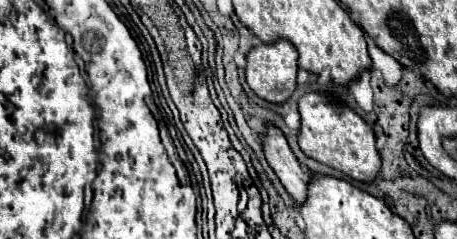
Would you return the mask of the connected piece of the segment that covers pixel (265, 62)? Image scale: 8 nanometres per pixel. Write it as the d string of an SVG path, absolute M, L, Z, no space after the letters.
M277 40L269 44L259 44L249 50L247 54L247 66L245 76L249 88L263 100L281 104L289 100L289 96L295 90L295 78L297 78L297 50L289 40Z

